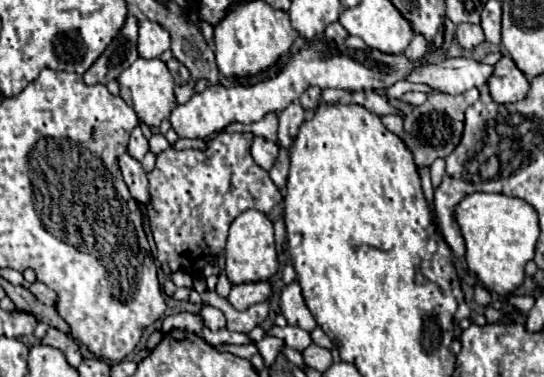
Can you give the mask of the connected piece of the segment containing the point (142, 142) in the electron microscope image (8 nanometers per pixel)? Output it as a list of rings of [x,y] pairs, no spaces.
[[[136,127],[136,129],[132,131],[132,135],[130,135],[128,153],[130,153],[134,159],[138,159],[138,161],[142,161],[144,155],[148,153],[148,141],[146,141],[146,137],[142,135],[142,129],[140,129],[140,127]]]

